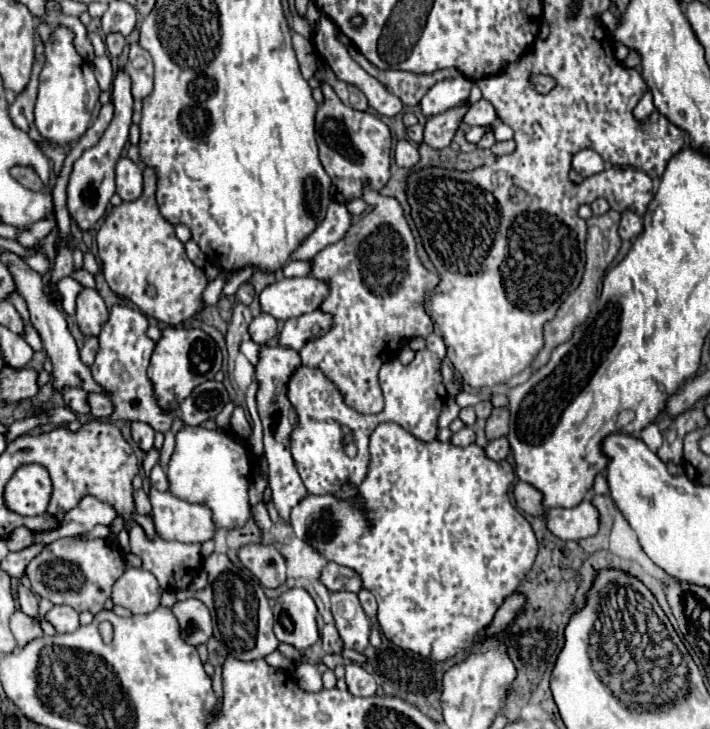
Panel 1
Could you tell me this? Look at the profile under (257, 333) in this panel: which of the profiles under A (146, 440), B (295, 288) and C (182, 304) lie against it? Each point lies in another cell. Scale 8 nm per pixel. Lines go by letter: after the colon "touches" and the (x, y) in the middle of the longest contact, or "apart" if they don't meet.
A: apart
B: touches (272, 316)
C: apart

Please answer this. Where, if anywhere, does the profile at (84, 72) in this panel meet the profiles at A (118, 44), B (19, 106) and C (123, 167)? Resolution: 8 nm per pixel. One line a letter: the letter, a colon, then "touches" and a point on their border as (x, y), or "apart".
A: apart
B: touches (38, 83)
C: apart

